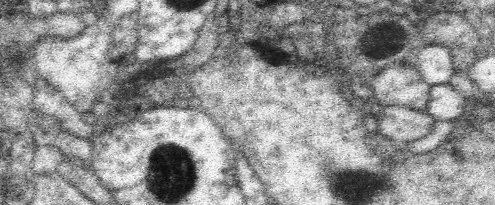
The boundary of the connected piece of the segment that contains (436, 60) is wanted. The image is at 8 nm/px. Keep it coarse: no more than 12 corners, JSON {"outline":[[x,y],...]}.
{"outline":[[424,44],[416,60],[421,80],[447,84],[456,72],[451,51]]}

